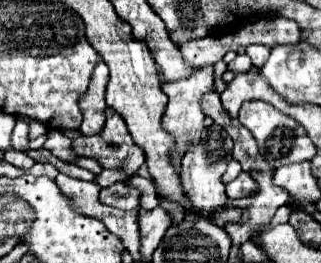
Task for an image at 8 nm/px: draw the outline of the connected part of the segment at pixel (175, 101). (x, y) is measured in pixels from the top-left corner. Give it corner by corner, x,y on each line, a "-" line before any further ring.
206,65
198,71
194,71
188,79
182,81
170,81
162,85
162,91
168,95
168,107
162,119
162,127
174,135
176,139
176,151
174,151
174,165
180,169
180,159
188,149
188,143
196,143
200,139
200,133
204,129
204,113
202,113
202,97
206,93
214,91
214,73
212,65

